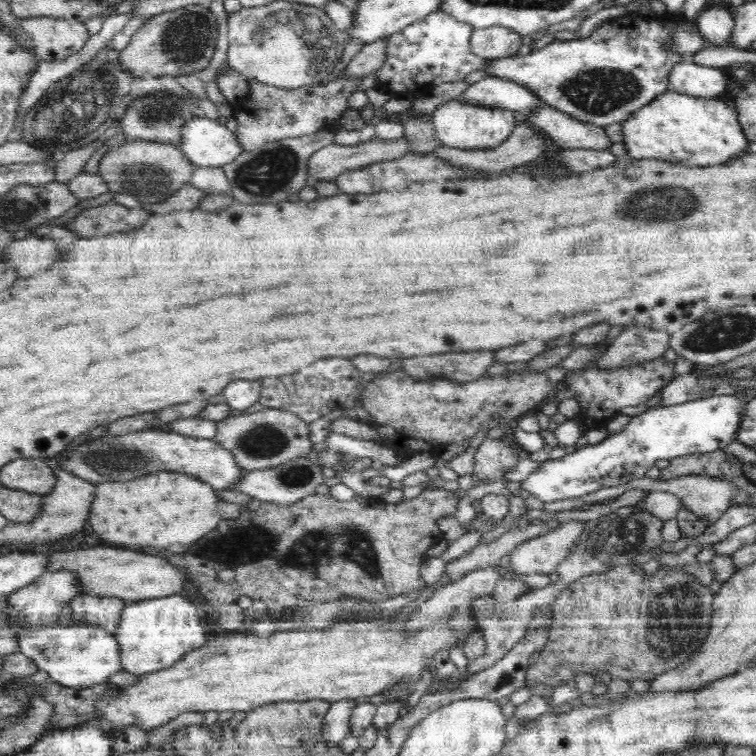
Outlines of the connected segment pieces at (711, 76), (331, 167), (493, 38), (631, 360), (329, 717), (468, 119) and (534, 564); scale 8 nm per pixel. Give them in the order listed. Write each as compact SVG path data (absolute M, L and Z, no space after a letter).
M687 59L676 63L667 76L669 87L697 98L719 98L733 85L729 75L721 69L700 66Z
M374 138L356 146L342 146L332 143L310 156L307 162L309 176L316 180L334 181L347 170L354 170L366 165L394 160L406 156L409 152L409 140L378 140Z
M503 26L474 29L470 39L471 52L490 61L522 54L522 50L526 50L526 35Z
M629 327L613 340L594 367L596 369L629 368L660 359L669 349L670 337L666 331Z
M342 700L329 706L323 718L321 738L331 746L336 746L348 736L349 720L352 709L356 706L354 700Z
M460 98L446 102L446 104L442 103L430 115L438 143L462 150L494 149L496 146L501 146L502 142L513 134L519 118L520 115L510 110L466 106Z
M570 520L560 524L545 536L523 542L510 552L509 566L503 567L516 575L558 572L559 564L570 554L577 538L584 530L584 521Z

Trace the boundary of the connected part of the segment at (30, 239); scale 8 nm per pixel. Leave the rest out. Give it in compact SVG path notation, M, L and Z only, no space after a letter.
M29 235L12 240L6 248L6 263L14 266L18 279L30 277L40 270L48 269L60 258L60 248L52 239Z

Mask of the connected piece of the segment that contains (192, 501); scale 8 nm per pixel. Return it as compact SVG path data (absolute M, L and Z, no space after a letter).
M169 470L144 474L141 478L142 480L122 482L122 486L112 486L110 482L106 486L94 484L94 489L98 486L96 492L98 496L92 502L94 508L90 508L88 519L92 530L101 540L118 546L138 546L138 548L145 548L145 551L148 550L148 546L154 546L154 548L164 548L172 554L180 554L180 552L188 552L190 546L216 530L218 524L222 522L223 518L217 509L220 501L217 490L209 484L190 477L189 474L170 473Z

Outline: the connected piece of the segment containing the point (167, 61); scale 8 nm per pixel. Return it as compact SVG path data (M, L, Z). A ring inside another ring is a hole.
M192 4L151 17L119 52L121 68L136 78L180 76L204 70L216 50L221 21L209 9Z

